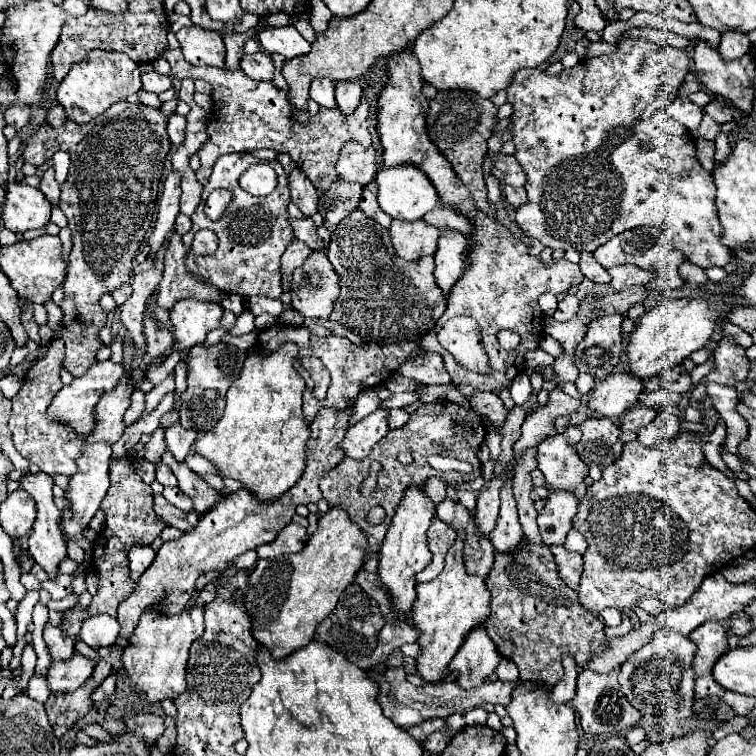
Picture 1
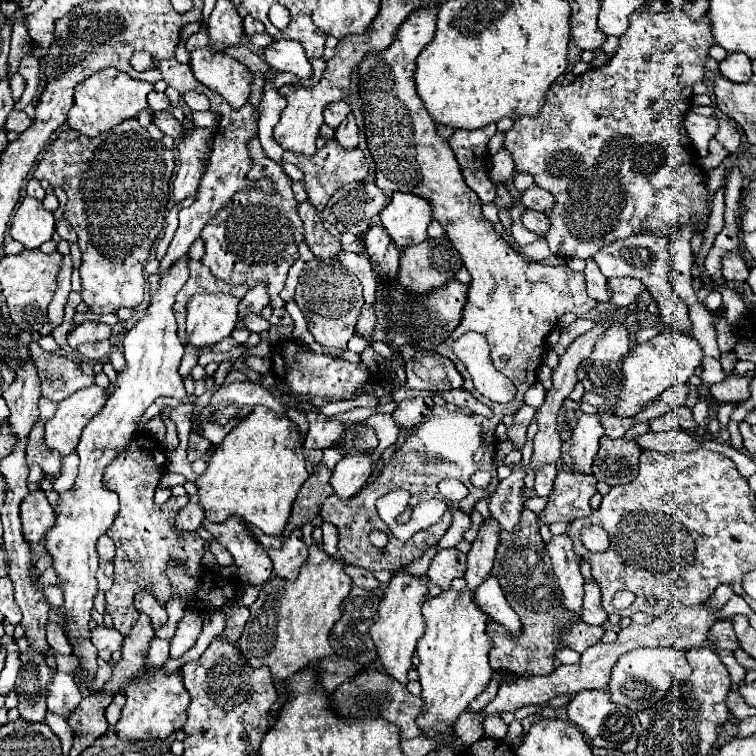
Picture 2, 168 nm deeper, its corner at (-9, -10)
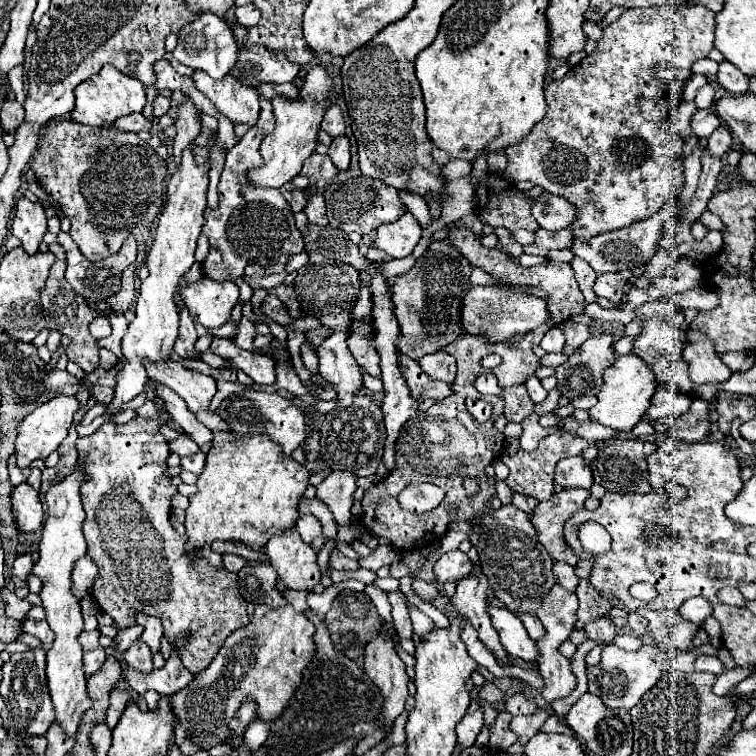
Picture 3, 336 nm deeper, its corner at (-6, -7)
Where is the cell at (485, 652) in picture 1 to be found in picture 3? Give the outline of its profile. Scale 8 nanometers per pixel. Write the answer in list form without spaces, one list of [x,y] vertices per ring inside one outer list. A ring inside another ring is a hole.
[[[472,699],[464,719],[460,721],[460,725],[456,727],[458,733],[458,743],[462,747],[470,747],[476,741],[476,735],[480,733],[480,729],[484,727],[484,713],[482,713],[482,705],[478,699]]]

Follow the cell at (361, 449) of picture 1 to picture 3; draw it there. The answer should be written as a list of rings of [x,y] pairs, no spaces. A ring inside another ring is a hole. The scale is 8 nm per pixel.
[[[332,471],[326,481],[322,481],[316,489],[316,497],[328,505],[334,513],[334,521],[338,525],[346,525],[350,521],[350,507],[354,503],[352,495],[356,491],[358,475],[350,471]]]

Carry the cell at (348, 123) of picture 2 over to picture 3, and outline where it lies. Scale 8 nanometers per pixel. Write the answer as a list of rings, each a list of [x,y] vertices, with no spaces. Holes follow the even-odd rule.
[[[346,135],[334,137],[334,141],[328,149],[328,155],[340,171],[348,169],[348,163],[350,163],[350,141],[348,141],[348,137]]]

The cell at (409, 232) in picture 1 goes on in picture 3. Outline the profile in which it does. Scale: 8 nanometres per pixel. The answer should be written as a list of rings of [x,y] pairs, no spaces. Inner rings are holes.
[[[432,241],[426,253],[414,263],[408,273],[402,273],[392,283],[392,301],[396,305],[396,317],[400,321],[400,351],[412,359],[420,359],[426,353],[434,353],[452,343],[460,333],[460,297],[464,297],[464,285],[470,285],[468,275],[472,267],[468,261],[446,241]]]

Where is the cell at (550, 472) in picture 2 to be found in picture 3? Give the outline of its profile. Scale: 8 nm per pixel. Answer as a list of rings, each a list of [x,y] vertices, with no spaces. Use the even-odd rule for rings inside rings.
[[[560,431],[560,433],[554,433],[554,435],[548,435],[540,441],[540,445],[534,449],[534,451],[518,451],[512,459],[502,455],[502,461],[506,463],[506,467],[510,469],[510,475],[506,479],[508,487],[522,493],[522,495],[530,495],[530,497],[536,497],[538,501],[544,501],[548,499],[552,493],[554,493],[554,467],[556,463],[566,457],[568,453],[576,453],[580,455],[584,449],[586,449],[586,439],[582,437],[574,437],[570,435],[568,431]]]

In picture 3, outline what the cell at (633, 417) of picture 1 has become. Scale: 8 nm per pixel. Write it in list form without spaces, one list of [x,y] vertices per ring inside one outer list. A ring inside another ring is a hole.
[[[660,299],[660,301],[652,301],[652,303],[644,303],[636,309],[636,317],[646,321],[642,333],[636,337],[634,341],[634,351],[640,353],[644,357],[644,361],[650,361],[656,377],[660,379],[660,385],[672,385],[676,387],[680,393],[696,397],[696,399],[704,399],[704,401],[712,401],[714,395],[718,393],[716,383],[706,383],[706,385],[694,385],[688,377],[688,367],[684,365],[682,359],[682,347],[684,347],[684,337],[680,329],[674,329],[672,325],[668,325],[668,317],[672,317],[678,311],[676,305],[672,305],[668,299]]]

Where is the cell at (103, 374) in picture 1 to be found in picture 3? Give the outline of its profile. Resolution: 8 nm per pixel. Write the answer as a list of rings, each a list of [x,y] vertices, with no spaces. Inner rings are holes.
[[[56,395],[50,401],[36,407],[18,427],[18,437],[16,437],[18,467],[28,467],[34,459],[46,459],[52,451],[56,451],[60,447],[60,443],[66,439],[78,407],[80,407],[78,399],[68,397],[68,395]]]

